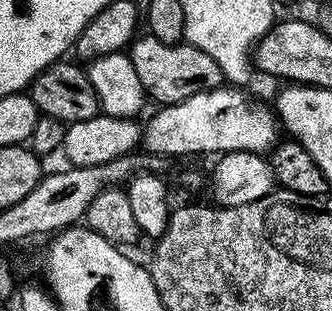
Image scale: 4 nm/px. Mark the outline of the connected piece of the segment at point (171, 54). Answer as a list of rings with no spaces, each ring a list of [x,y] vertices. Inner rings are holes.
[[[142,34],[130,45],[128,55],[145,95],[151,101],[158,100],[159,105],[184,102],[184,98],[192,98],[192,94],[220,88],[224,84],[220,66],[216,66],[216,62],[212,62],[212,58],[204,54],[204,50],[185,42],[169,44],[160,42],[160,38],[155,36]]]

